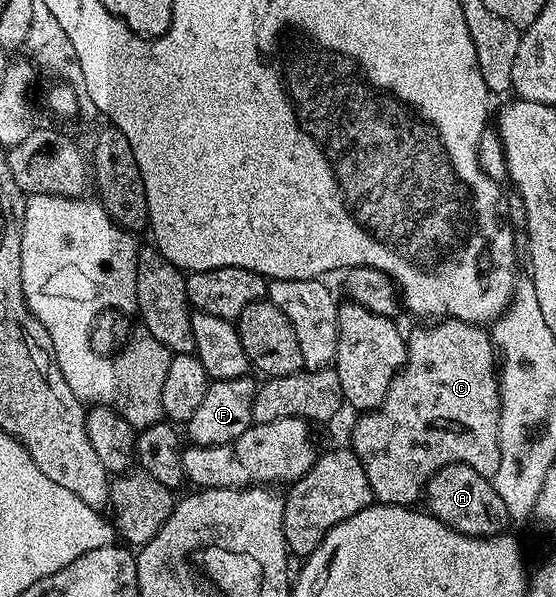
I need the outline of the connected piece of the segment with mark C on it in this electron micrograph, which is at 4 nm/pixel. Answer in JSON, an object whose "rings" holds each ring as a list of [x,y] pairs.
{"rings":[[[450,318],[431,322],[428,328],[419,328],[412,336],[406,337],[407,361],[402,370],[396,374],[385,398],[377,408],[362,413],[363,416],[355,424],[351,432],[349,447],[357,454],[361,466],[365,466],[365,478],[369,478],[371,495],[381,504],[402,504],[404,506],[414,505],[415,499],[424,495],[427,483],[439,470],[450,464],[468,464],[477,470],[477,474],[493,478],[497,474],[497,466],[501,466],[501,446],[499,445],[499,372],[497,371],[497,344],[492,340],[488,329],[478,324],[467,324],[464,320],[453,320]]]}

